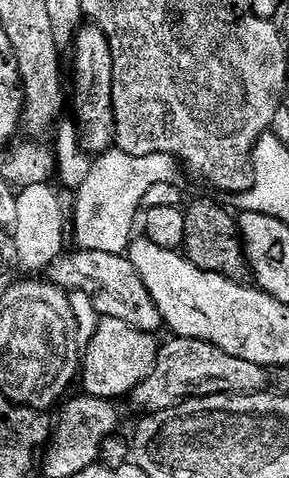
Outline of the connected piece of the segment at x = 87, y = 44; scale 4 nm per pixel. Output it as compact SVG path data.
M85 25L74 39L76 50L76 119L81 143L89 155L99 156L113 149L116 141L114 120L114 60L106 36L98 27Z

